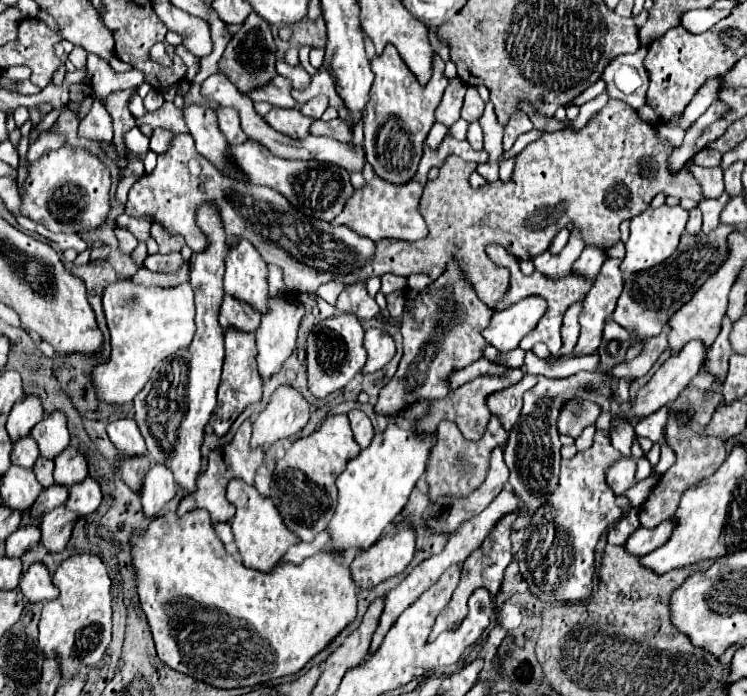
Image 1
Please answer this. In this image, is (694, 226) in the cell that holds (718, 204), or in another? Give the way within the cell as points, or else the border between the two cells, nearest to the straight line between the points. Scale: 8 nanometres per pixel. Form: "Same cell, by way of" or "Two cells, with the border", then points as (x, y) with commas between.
Two cells, with the border (697, 206), (703, 215), (703, 227), (701, 232)

